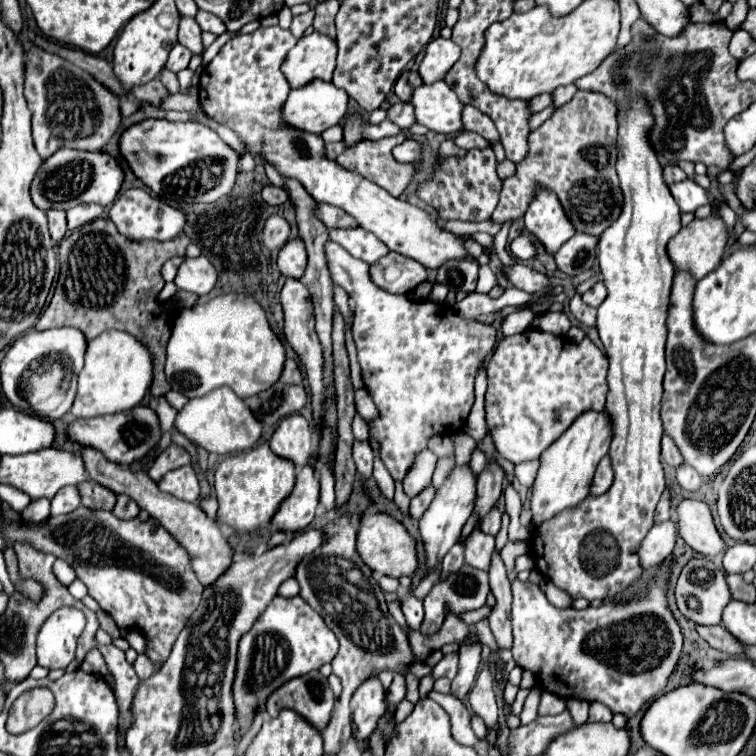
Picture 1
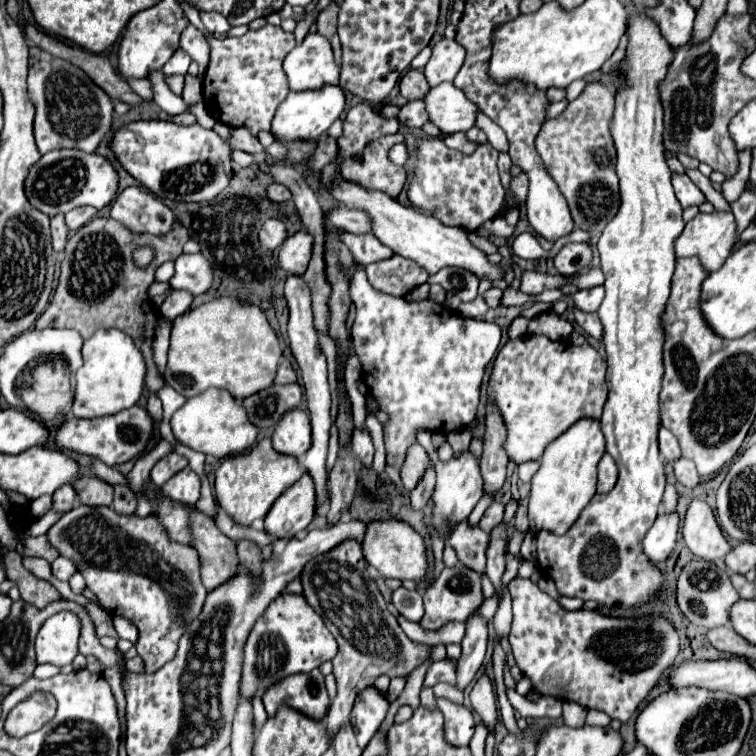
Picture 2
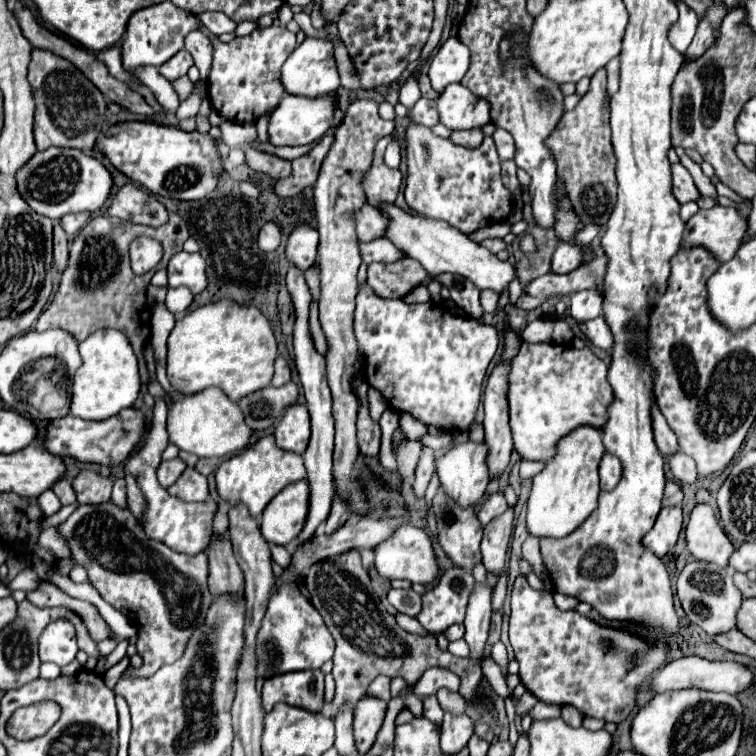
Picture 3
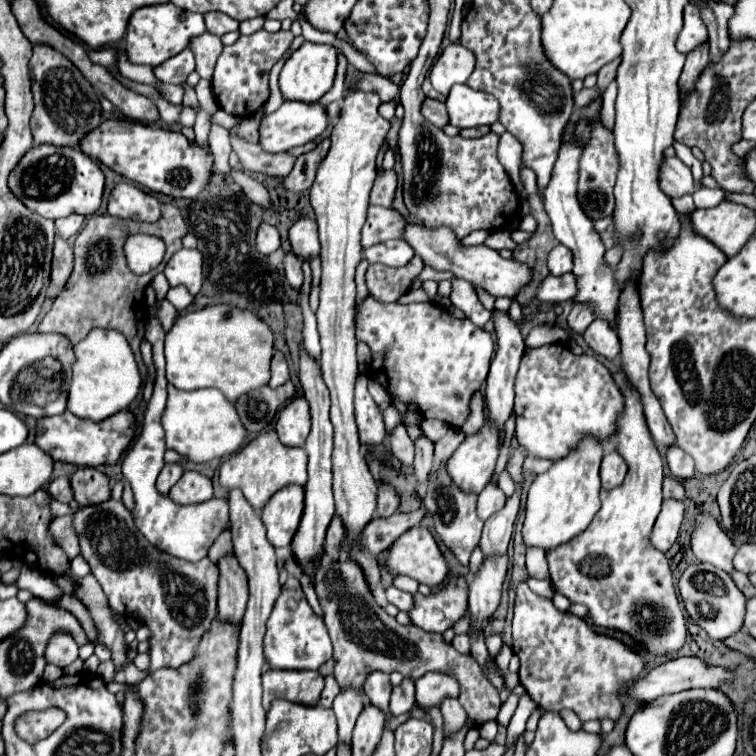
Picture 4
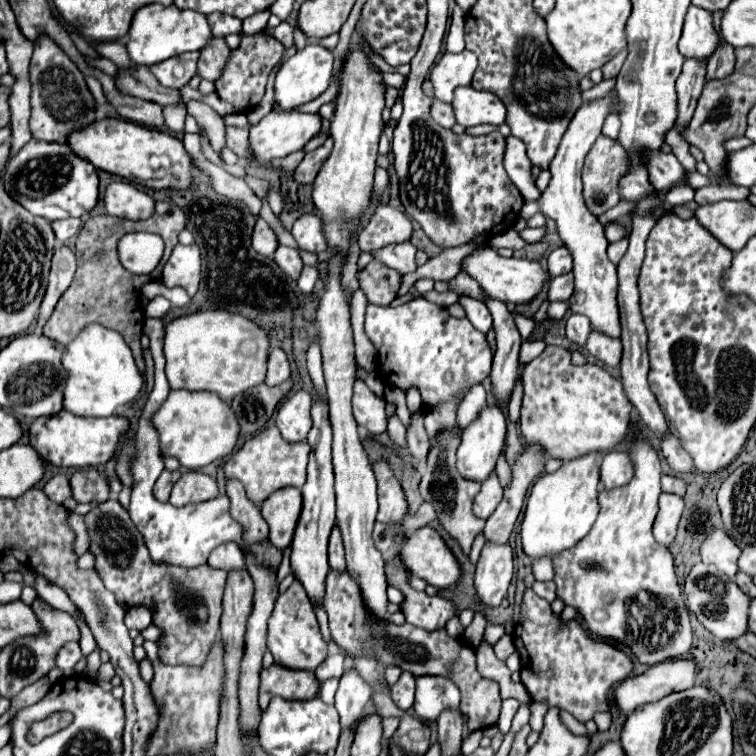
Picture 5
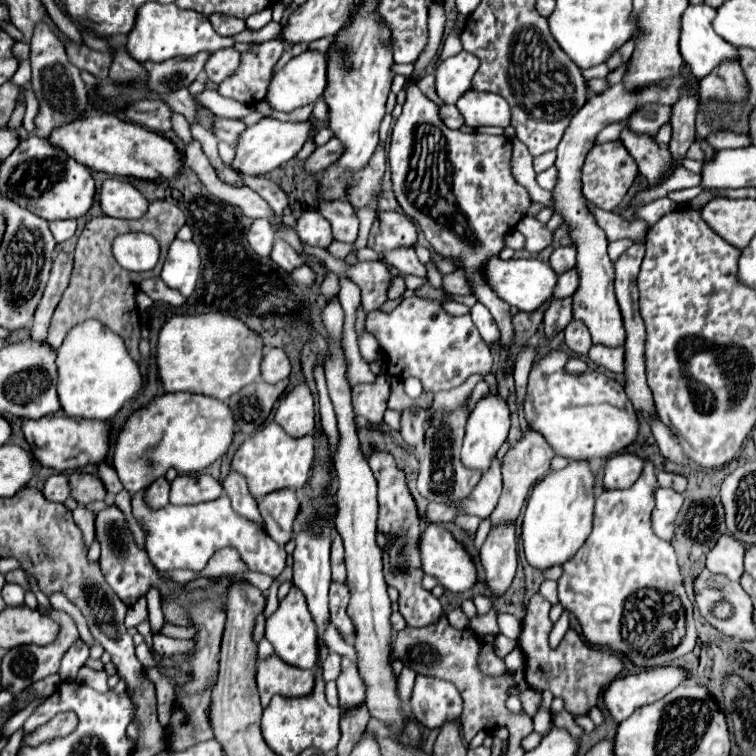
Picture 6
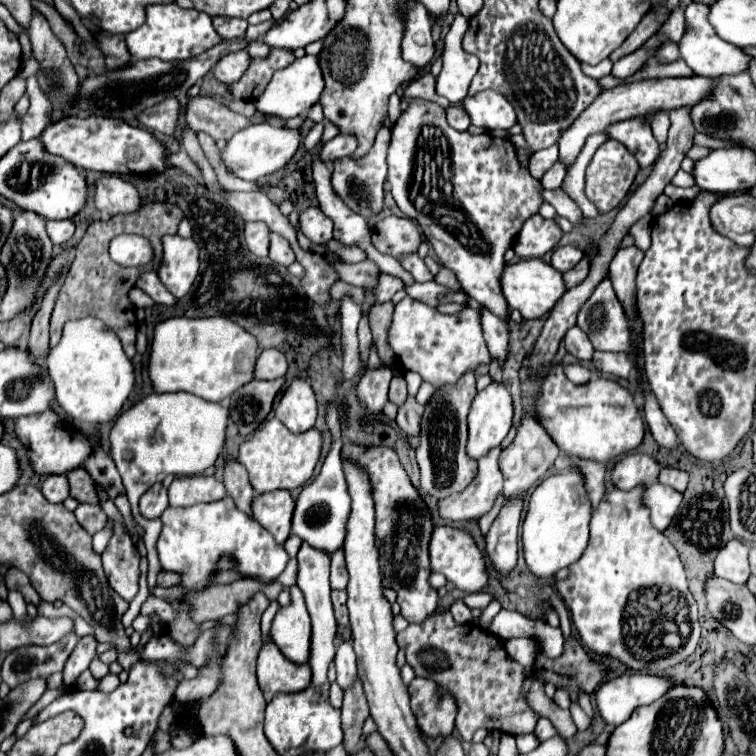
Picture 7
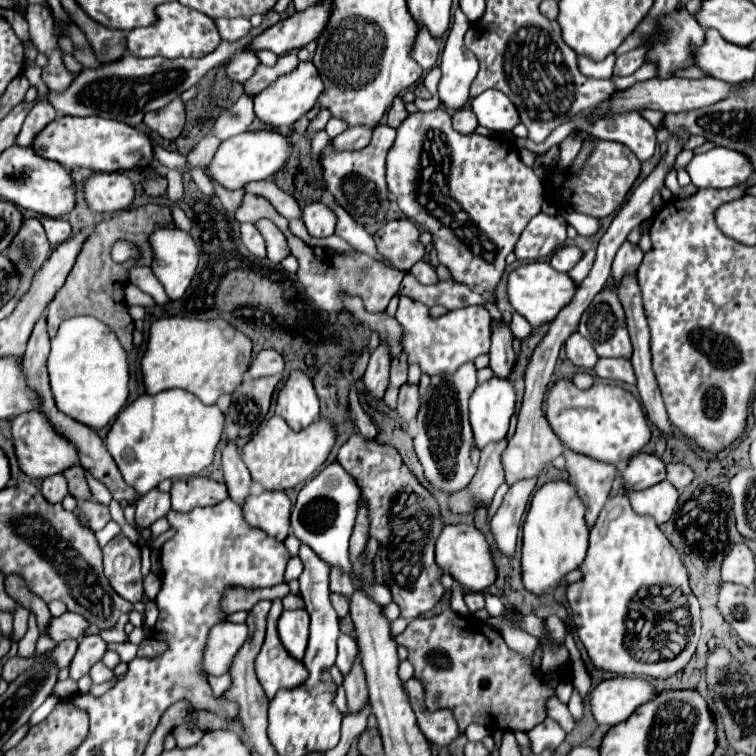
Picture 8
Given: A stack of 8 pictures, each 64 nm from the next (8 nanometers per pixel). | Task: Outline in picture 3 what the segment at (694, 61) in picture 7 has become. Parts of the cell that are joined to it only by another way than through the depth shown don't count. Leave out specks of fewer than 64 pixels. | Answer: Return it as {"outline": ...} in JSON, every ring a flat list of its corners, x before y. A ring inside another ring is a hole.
{"outline":[[684,2,678,4,678,10,680,10,680,20,678,24,672,26,668,38,672,42,672,46,678,50,678,52,686,52,686,48,690,46,694,34,696,34,696,28,698,28,698,16,692,8,688,8]]}

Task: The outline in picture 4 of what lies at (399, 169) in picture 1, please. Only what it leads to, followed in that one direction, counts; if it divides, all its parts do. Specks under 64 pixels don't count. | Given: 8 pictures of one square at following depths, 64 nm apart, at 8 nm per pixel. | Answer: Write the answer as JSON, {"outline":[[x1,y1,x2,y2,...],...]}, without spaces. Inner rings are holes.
{"outline":[[384,170,382,174,376,176,372,194,370,194,370,204,378,204,378,206,392,206,394,200,394,192,396,192,396,172,394,170]]}

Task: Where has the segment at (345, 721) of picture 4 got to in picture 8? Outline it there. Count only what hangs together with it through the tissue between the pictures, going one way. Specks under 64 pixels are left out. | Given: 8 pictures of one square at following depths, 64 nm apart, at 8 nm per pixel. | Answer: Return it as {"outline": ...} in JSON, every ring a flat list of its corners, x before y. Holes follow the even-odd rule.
{"outline":[[340,632,340,638,338,638,338,658,336,658,336,666,342,670,342,674,348,674,348,672,350,672,356,654,358,654,356,638,350,636,350,634]]}

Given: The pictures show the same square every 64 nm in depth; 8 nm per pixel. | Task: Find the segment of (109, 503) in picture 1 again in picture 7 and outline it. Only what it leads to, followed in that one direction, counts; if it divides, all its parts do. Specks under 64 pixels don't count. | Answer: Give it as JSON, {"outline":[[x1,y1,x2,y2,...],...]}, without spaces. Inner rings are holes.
{"outline":[[74,468,66,472,66,478,70,482,70,496,76,498,78,502,88,502,88,504,98,504,96,488,92,484,92,478,84,468]]}

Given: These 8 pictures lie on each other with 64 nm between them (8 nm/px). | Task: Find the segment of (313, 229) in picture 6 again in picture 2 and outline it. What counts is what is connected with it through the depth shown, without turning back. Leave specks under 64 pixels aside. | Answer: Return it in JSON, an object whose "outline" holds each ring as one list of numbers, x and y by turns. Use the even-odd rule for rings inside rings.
{"outline":[[304,230,292,234,290,238,284,240,278,258,280,258,280,266,288,274,302,276,302,272,308,268,308,262,312,258,312,236]]}

